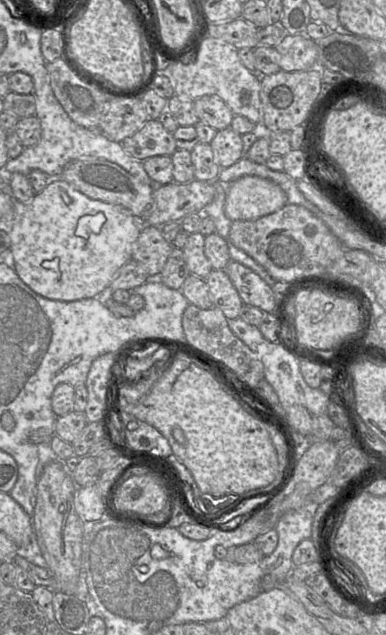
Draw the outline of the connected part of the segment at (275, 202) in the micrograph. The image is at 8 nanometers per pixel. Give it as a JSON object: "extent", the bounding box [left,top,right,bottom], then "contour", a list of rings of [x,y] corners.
{"extent":[225,175,288,221],"contour":[[[247,175],[225,186],[225,214],[231,221],[256,220],[288,204],[282,188],[265,178]]]}

